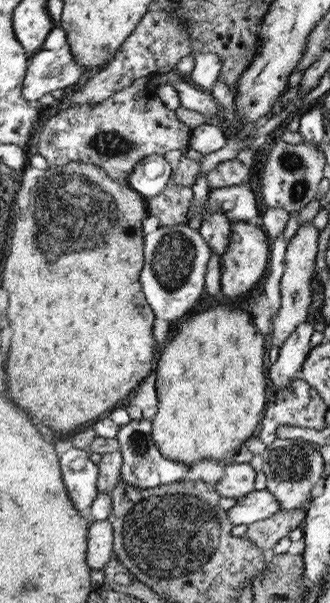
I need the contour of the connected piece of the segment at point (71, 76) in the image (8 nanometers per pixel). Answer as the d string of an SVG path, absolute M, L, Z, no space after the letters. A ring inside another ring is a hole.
M69 44L57 50L41 50L33 56L25 74L24 98L38 103L43 95L55 89L77 84L85 72L85 68L73 58Z

